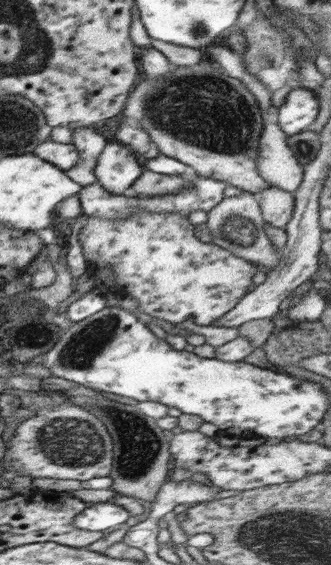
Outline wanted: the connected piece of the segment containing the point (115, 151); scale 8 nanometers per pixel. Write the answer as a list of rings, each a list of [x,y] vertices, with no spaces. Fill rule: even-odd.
[[[116,142],[106,145],[93,172],[106,191],[122,196],[143,171],[130,146]]]

